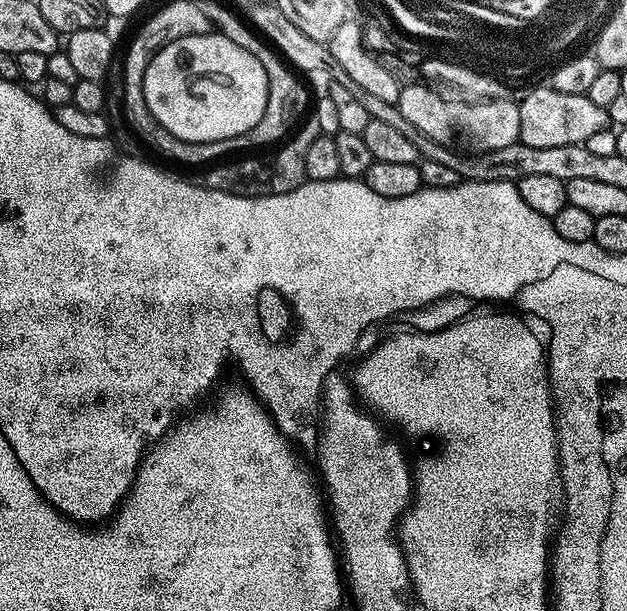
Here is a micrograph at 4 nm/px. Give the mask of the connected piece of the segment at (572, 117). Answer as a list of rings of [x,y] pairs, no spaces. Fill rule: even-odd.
[[[551,87],[532,89],[524,98],[519,98],[521,131],[519,142],[529,147],[566,147],[583,145],[594,131],[602,131],[609,124],[608,114],[590,103],[587,95],[566,95]]]

